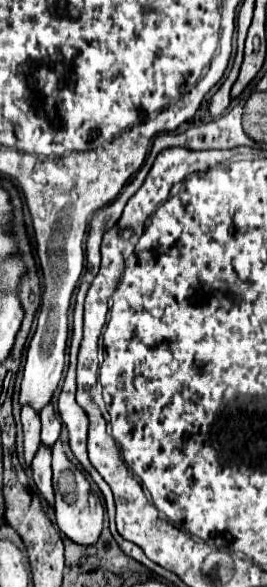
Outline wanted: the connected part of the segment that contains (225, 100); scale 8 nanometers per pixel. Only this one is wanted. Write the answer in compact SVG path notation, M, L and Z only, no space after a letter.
M245 35L245 39L243 39L243 43L239 43L239 37L237 37L236 55L229 75L227 75L227 79L223 81L223 85L217 89L217 93L215 93L215 95L211 97L211 101L209 101L209 113L211 113L211 117L219 117L219 115L223 115L223 113L227 111L227 107L229 107L229 101L232 100L232 98L229 97L229 91L231 91L231 88L239 75L243 61L246 37L247 35Z

